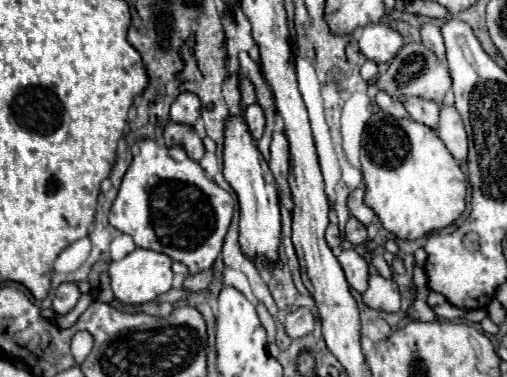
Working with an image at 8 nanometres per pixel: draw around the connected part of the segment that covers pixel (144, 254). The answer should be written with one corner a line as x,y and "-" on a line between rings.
134,249
120,261
112,261
108,267
108,275
112,281
114,297
122,303
148,303
158,295
164,295
172,289
172,259
164,253
156,253
150,249

